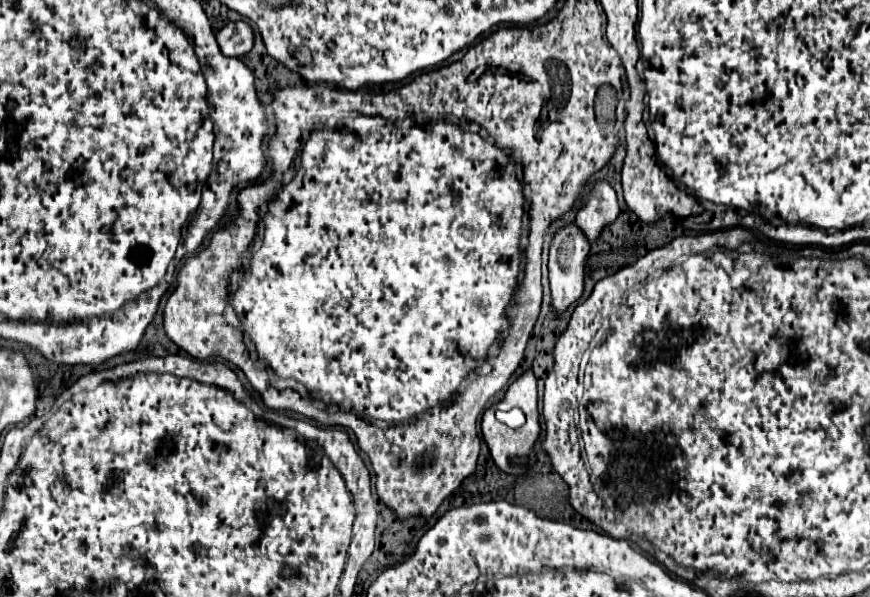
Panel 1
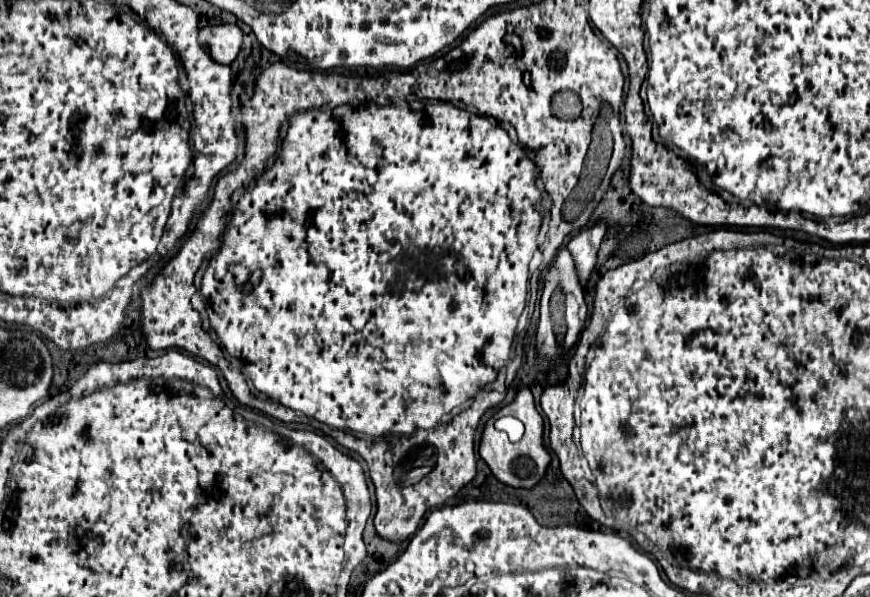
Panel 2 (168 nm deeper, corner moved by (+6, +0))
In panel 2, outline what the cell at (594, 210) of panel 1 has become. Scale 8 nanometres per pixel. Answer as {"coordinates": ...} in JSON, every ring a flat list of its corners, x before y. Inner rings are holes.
{"coordinates":[[598,222,596,226,580,230,566,246,568,252,574,258,578,280,580,280,582,288,586,288,586,284,590,280,590,274,592,274,592,270,596,266,596,254,598,254,604,232,606,232,606,226,602,222]]}

